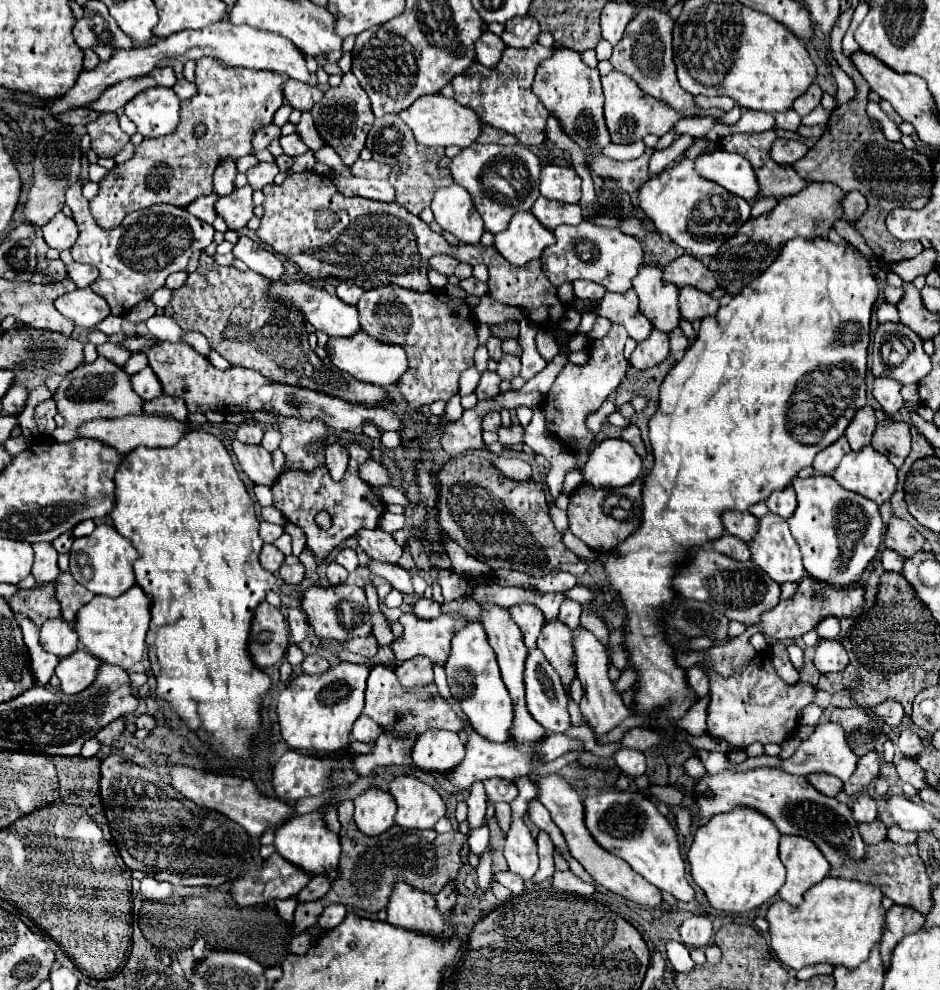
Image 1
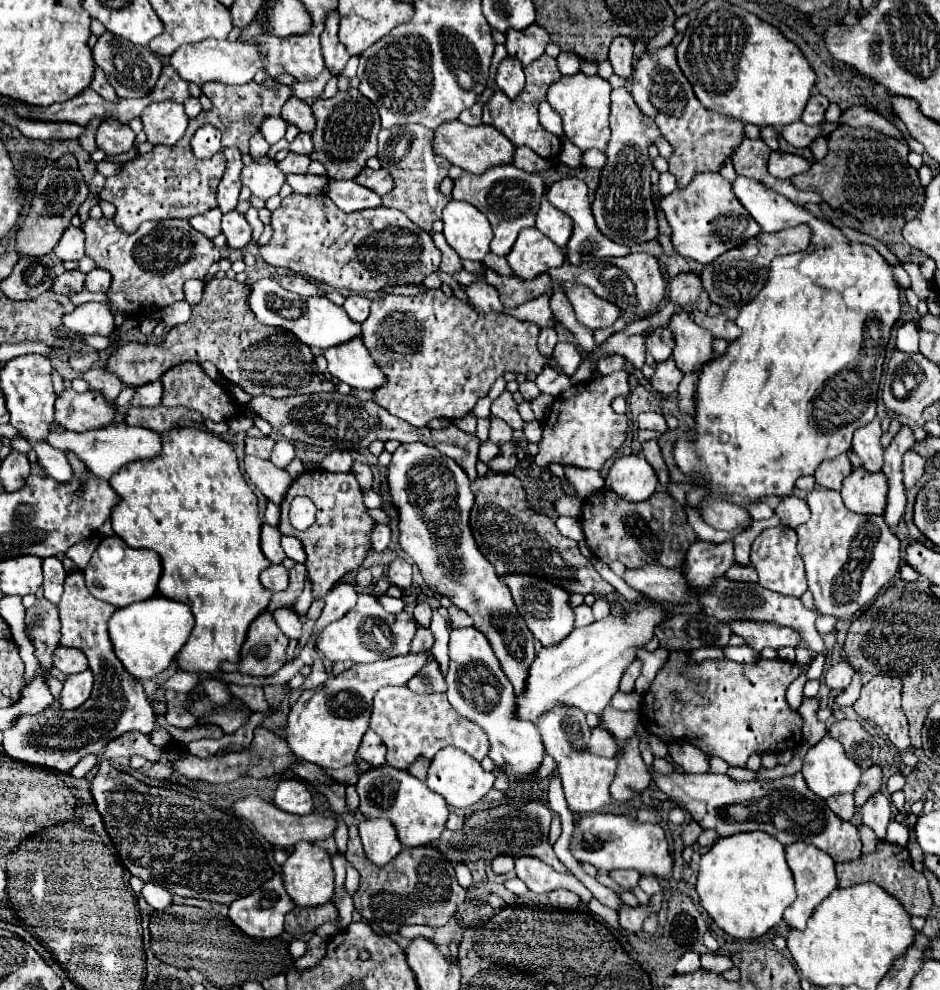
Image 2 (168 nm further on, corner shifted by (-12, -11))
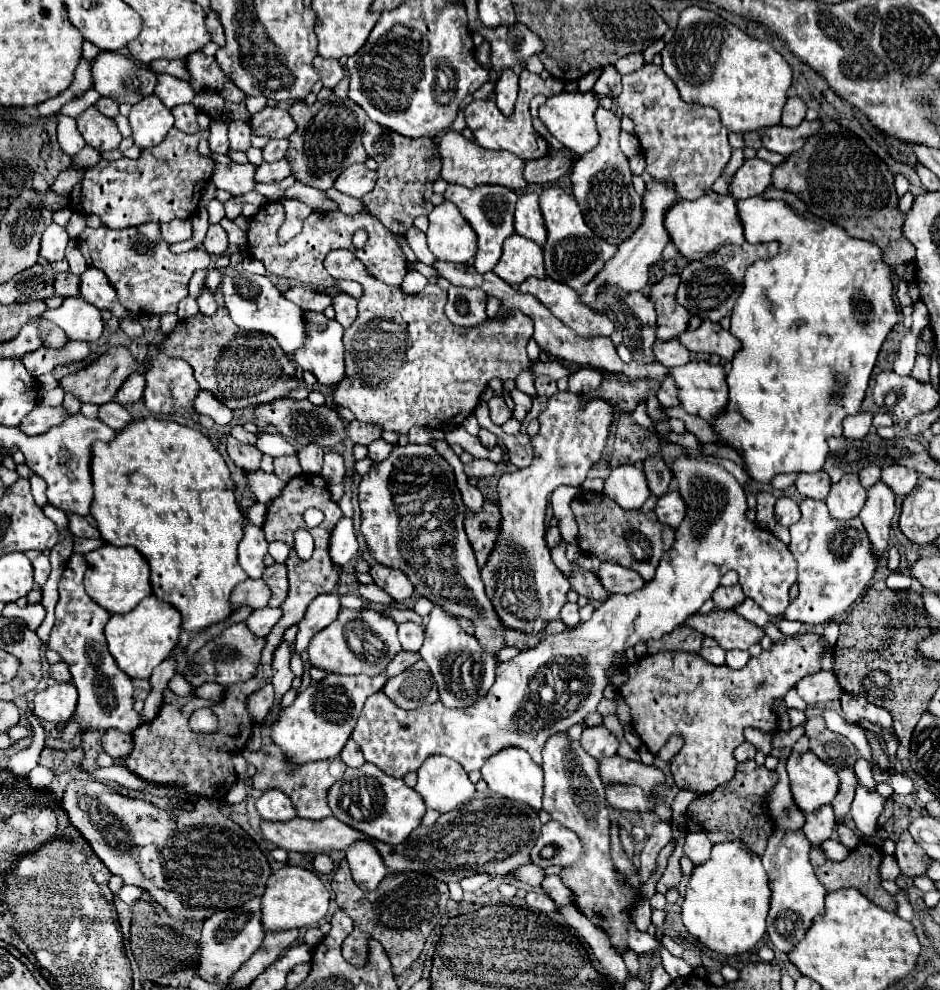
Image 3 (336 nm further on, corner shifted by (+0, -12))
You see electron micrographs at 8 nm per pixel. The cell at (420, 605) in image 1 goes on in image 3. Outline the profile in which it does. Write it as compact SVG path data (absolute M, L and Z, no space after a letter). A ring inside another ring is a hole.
M401 650L393 660L391 660L391 664L387 666L387 674L389 676L397 676L397 674L401 674L405 668L409 668L411 664L415 664L417 660L419 660L421 656L417 654L417 652L407 652L407 650Z

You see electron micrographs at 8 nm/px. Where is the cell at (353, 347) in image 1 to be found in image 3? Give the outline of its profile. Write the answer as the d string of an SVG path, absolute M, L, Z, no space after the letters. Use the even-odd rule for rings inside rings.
M307 312L309 316L309 342L293 354L299 368L315 374L323 386L335 386L345 376L345 350L343 328L337 320L325 318L325 314Z

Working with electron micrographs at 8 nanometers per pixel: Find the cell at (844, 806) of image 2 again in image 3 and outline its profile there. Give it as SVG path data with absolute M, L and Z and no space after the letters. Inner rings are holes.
M825 804L825 806L813 810L811 814L807 814L807 822L803 826L803 834L807 836L807 840L811 844L819 844L819 842L831 838L833 828L835 828L833 806Z

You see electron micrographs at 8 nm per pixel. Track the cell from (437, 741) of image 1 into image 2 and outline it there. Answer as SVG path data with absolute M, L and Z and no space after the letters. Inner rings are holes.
M445 747L433 757L425 783L431 791L439 793L447 801L449 807L465 809L469 805L481 801L493 789L493 781L495 781L495 775L483 771L479 761L475 761L471 755L467 755L465 751L461 751L457 747Z

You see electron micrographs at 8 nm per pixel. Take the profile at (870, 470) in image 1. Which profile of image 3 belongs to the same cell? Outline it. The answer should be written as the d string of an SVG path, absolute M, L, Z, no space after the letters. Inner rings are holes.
M845 474L837 484L831 486L831 492L825 502L833 518L849 520L861 512L861 508L865 506L865 498L867 492L861 486L857 474Z

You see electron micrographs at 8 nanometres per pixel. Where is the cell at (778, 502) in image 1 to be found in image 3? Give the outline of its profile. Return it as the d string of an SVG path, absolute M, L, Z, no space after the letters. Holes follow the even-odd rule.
M783 496L777 500L775 504L775 518L781 526L791 526L795 522L799 522L799 506L795 500Z

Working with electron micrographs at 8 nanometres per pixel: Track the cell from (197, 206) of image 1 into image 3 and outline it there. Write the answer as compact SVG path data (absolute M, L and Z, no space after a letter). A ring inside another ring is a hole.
M171 220L161 226L161 234L163 234L165 242L169 242L169 244L183 242L183 240L191 238L193 224L191 224L191 220Z

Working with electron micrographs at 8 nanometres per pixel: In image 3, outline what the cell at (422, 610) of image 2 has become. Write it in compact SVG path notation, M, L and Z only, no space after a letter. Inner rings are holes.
M415 622L399 624L399 640L403 644L403 650L419 652L421 642L423 642L423 626L419 626Z

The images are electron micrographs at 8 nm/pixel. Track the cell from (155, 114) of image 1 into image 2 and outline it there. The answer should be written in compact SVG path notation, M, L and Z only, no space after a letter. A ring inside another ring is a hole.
M163 101L163 103L151 103L141 113L143 131L147 133L147 141L153 145L175 145L189 123L189 117L185 115L185 109L181 103L175 101Z

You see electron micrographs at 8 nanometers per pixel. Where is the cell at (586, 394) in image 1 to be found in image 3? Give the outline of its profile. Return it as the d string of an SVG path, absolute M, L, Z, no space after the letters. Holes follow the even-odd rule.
M557 392L553 398L549 398L547 408L539 414L541 428L539 432L531 438L533 446L533 462L527 468L505 472L499 478L499 506L501 506L501 538L497 544L497 550L493 550L493 558L481 568L481 578L485 582L485 592L489 594L497 614L505 620L505 626L523 634L543 634L547 624L553 618L559 618L561 606L567 602L565 594L569 592L569 582L567 578L559 572L559 568L553 564L549 556L549 548L545 544L545 508L547 508L547 498L557 486L581 486L583 480L587 478L587 472L601 460L603 450L607 446L609 430L613 424L615 416L615 406L609 404L607 400L601 398L591 398L585 400L581 394L573 392Z

